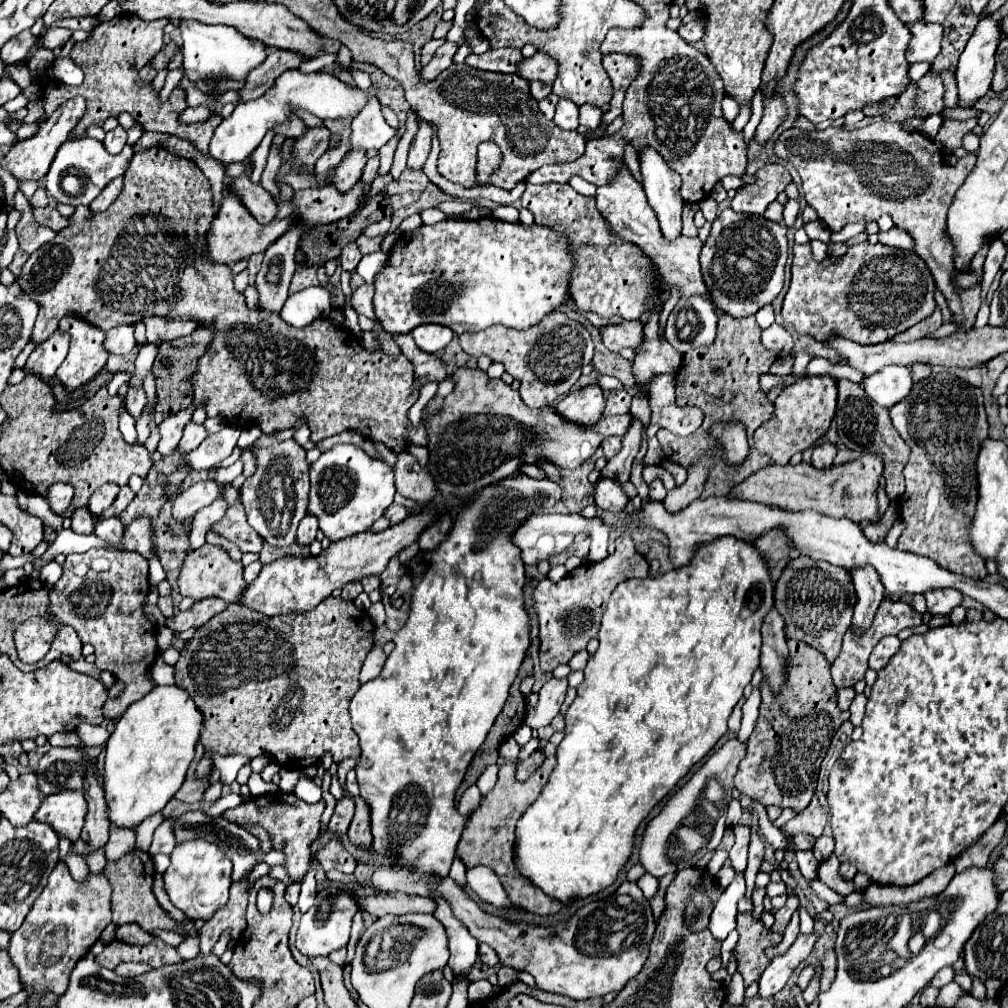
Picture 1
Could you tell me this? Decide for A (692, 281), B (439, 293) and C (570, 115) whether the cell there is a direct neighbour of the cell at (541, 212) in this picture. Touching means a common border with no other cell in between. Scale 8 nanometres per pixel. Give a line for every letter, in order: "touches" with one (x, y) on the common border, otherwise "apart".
A: touches (617, 236)
B: touches (570, 250)
C: apart

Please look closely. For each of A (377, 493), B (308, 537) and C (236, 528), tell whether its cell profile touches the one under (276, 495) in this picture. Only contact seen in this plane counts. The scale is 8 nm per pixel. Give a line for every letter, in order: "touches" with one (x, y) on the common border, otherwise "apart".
A: touches (309, 489)
B: touches (297, 527)
C: touches (250, 524)

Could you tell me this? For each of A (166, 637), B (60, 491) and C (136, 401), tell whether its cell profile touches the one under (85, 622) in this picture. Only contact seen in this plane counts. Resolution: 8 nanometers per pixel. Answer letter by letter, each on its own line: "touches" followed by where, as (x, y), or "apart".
A: touches (156, 641)
B: apart
C: apart

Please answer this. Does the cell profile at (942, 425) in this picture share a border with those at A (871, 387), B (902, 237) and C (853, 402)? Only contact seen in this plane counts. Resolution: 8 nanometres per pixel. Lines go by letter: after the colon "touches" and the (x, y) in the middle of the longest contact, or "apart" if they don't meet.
A: touches (904, 397)
B: apart
C: touches (909, 452)

